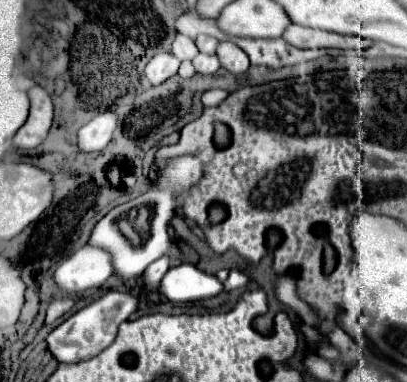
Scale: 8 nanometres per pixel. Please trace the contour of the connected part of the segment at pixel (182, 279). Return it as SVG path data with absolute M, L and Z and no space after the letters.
M175 267L165 273L157 291L173 303L189 303L215 297L224 290L215 276L197 267Z

